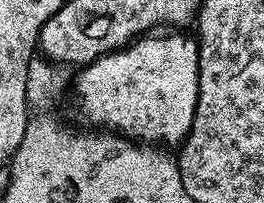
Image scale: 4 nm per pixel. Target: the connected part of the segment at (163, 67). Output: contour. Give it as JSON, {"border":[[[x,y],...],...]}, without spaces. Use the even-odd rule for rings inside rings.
{"border":[[[149,34],[140,37],[139,40],[128,45],[127,48],[119,49],[115,52],[107,52],[105,56],[99,56],[93,64],[85,64],[79,69],[80,72],[74,76],[74,88],[76,84],[76,108],[80,111],[80,116],[84,120],[89,120],[89,125],[99,126],[104,130],[111,130],[133,142],[151,144],[153,146],[173,146],[179,145],[192,129],[194,122],[194,110],[198,102],[200,93],[200,67],[198,58],[200,57],[200,45],[196,43],[191,35],[188,36],[160,36],[161,34]]]}

